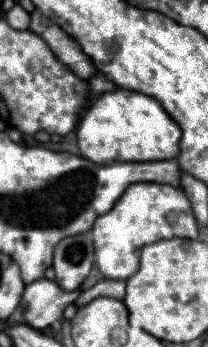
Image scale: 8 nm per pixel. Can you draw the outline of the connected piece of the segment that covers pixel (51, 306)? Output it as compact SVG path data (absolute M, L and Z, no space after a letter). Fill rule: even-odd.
M39 278L25 286L25 292L21 298L23 316L29 326L37 330L45 330L47 326L63 318L65 306L73 304L79 298L79 294L81 290L65 292L53 280Z

